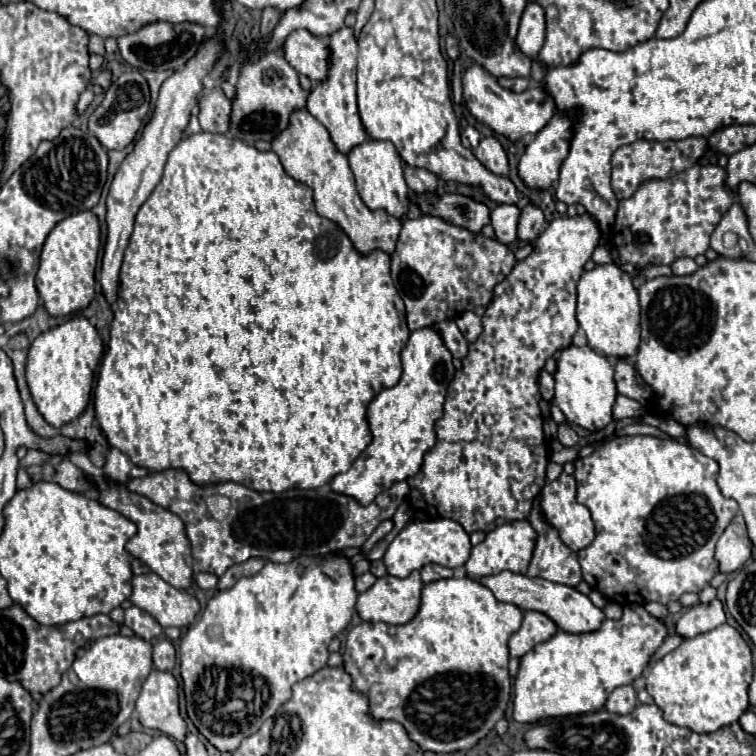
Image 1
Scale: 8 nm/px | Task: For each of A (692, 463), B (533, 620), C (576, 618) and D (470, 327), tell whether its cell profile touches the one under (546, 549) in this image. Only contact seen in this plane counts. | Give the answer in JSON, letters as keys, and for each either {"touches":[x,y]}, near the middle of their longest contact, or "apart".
{"A":{"touches":[579,565]},"B":"apart","C":{"touches":[549,580]},"D":"apart"}

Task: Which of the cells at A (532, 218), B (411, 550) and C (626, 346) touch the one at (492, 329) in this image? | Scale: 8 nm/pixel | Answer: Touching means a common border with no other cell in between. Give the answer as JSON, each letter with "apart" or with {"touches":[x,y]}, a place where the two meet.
{"A":{"touches":[539,234]},"B":{"touches":[451,519]},"C":{"touches":[576,300]}}

